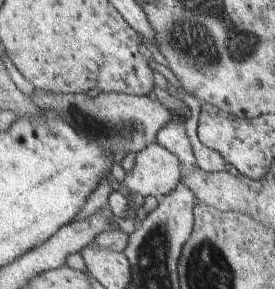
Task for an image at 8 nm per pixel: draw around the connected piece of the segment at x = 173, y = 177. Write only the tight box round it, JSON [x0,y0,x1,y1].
[126,142,183,197]

